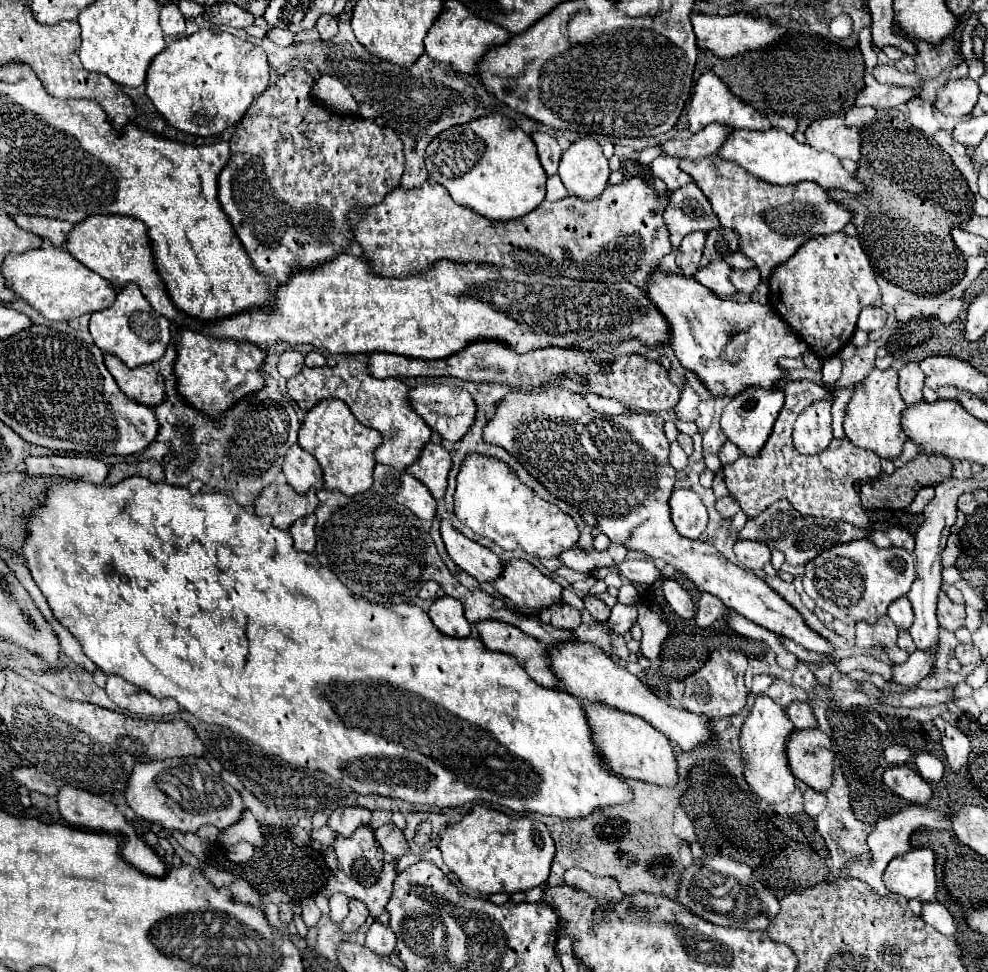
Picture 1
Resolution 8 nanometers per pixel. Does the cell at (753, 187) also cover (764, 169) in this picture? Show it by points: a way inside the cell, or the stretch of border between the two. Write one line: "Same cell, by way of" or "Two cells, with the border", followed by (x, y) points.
Two cells, with the border (723, 161), (733, 162), (741, 166), (752, 176), (760, 178), (760, 180), (764, 180), (768, 184), (787, 186), (802, 182)

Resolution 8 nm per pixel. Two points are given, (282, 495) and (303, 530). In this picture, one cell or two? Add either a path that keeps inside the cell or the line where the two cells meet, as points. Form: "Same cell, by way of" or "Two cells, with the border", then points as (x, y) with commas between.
Two cells, with the border (289, 531), (289, 529), (294, 525), (294, 522), (297, 522), (300, 518), (305, 518), (306, 516), (314, 514)

